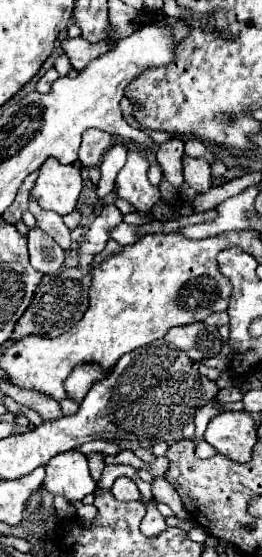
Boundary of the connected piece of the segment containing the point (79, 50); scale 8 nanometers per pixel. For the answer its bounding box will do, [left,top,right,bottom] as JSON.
[62,38,110,70]

